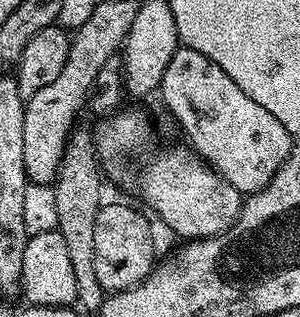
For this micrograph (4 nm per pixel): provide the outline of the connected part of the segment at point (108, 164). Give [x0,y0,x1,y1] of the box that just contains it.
[95,109,243,240]

